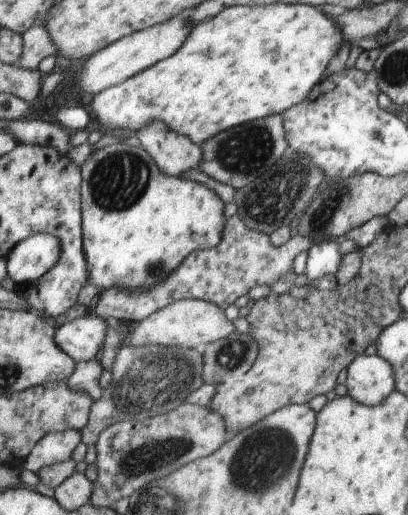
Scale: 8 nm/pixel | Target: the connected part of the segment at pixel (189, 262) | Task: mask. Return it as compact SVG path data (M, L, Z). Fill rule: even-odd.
M237 214L232 215L227 219L218 246L188 254L163 283L148 290L135 291L122 287L101 290L93 313L105 320L114 318L133 325L164 308L164 305L180 299L204 299L217 304L224 311L254 286L271 285L278 280L286 284L294 281L297 277L293 269L294 259L300 252L308 251L315 243L319 242L314 242L312 236L296 234L294 238L290 237L288 242L274 246L269 234L248 228Z

